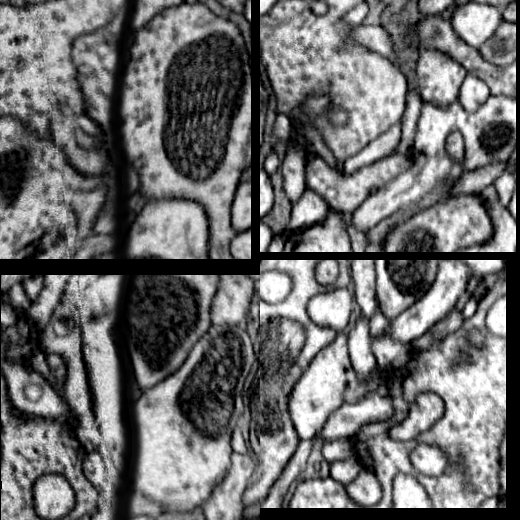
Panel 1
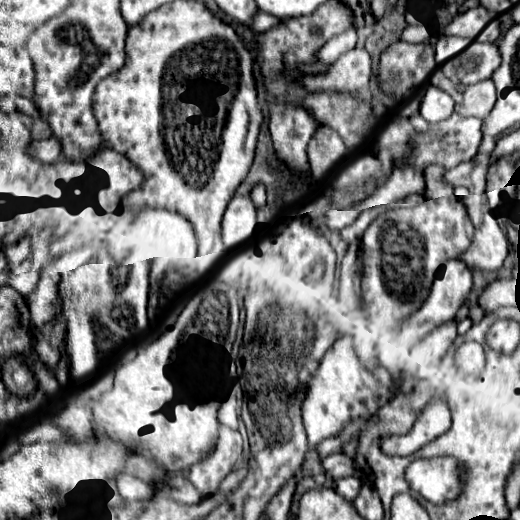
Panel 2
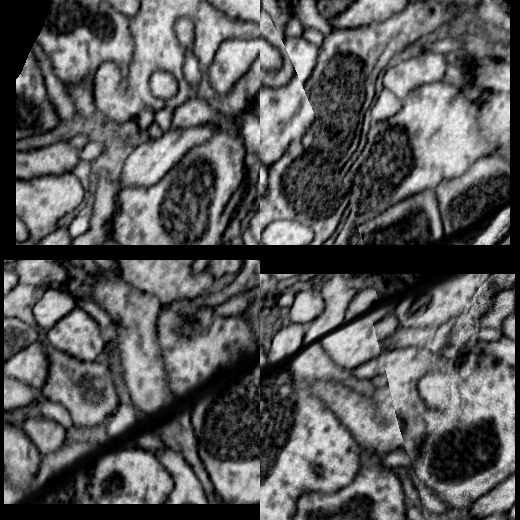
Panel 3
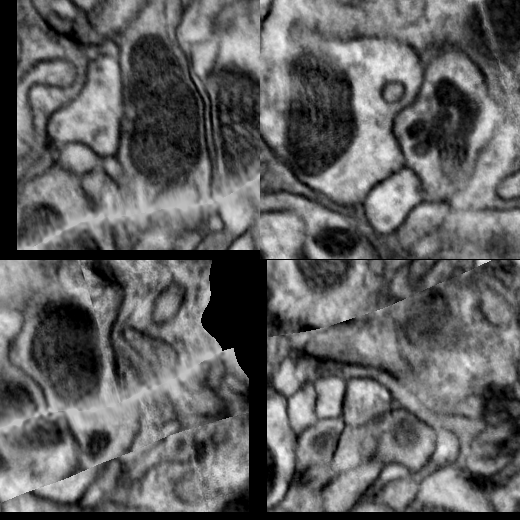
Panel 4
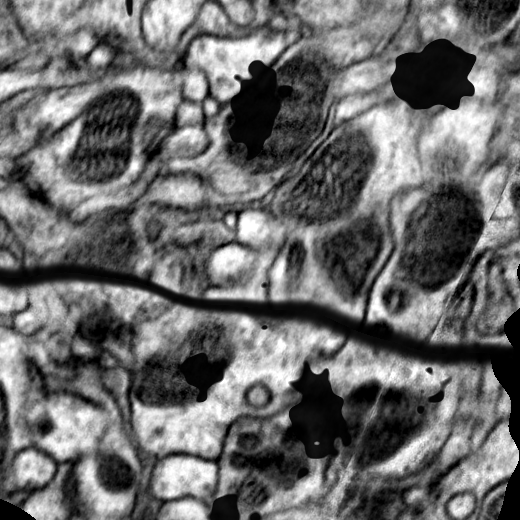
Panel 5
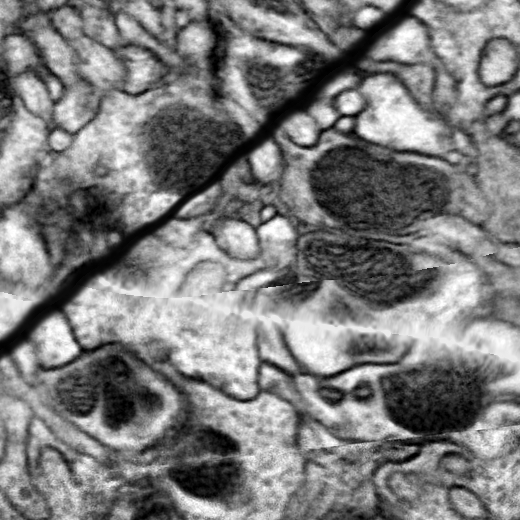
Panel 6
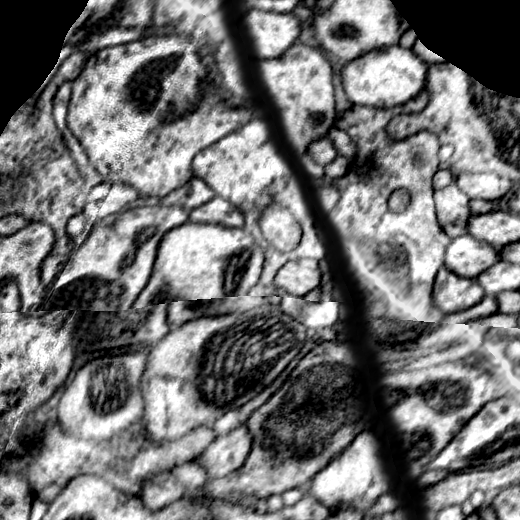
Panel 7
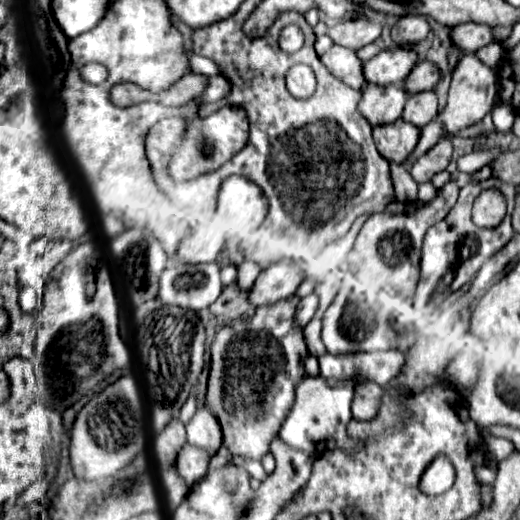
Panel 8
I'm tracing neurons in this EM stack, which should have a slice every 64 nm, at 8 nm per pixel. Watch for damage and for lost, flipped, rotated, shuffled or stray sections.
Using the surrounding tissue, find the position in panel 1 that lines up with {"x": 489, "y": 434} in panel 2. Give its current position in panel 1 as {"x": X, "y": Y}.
{"x": 485, "y": 411}

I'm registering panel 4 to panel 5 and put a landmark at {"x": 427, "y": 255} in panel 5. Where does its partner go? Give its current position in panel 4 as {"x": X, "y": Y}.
{"x": 71, "y": 370}

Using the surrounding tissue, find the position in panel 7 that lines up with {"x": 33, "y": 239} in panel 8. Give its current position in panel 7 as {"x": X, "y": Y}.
{"x": 103, "y": 179}

